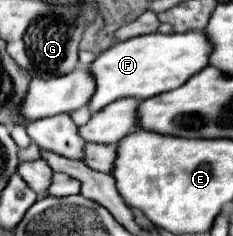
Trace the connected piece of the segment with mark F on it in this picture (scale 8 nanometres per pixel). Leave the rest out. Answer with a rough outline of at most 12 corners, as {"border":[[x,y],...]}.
{"border":[[201,31],[115,43],[87,67],[95,113],[143,101],[207,67]]}

